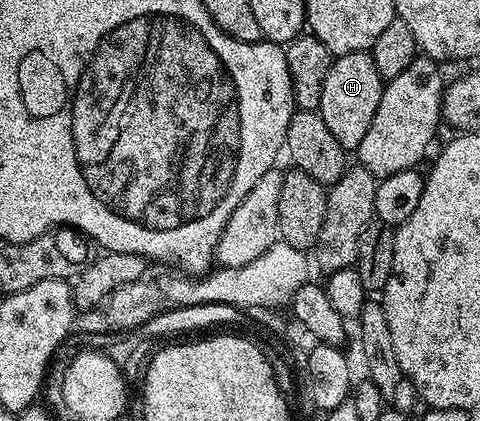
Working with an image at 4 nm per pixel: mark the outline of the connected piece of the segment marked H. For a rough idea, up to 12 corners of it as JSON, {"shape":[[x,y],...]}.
{"shape":[[369,51],[331,62],[317,112],[357,152],[384,80]]}

